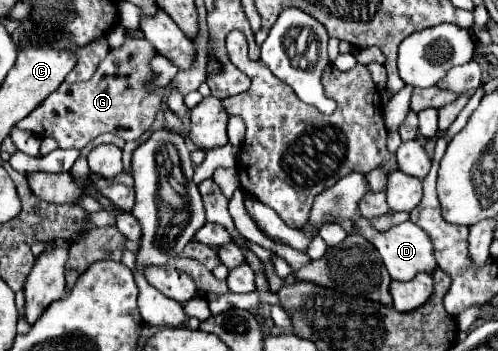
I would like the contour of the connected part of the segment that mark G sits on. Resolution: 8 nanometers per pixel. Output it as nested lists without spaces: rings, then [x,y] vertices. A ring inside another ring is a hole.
[[[128,35],[120,49],[108,53],[92,79],[82,83],[62,83],[58,91],[54,91],[16,127],[38,137],[54,137],[60,149],[82,149],[102,133],[114,133],[124,141],[140,139],[162,107],[162,91],[146,91],[144,85],[150,79],[148,65],[154,55],[156,49],[144,37]]]

